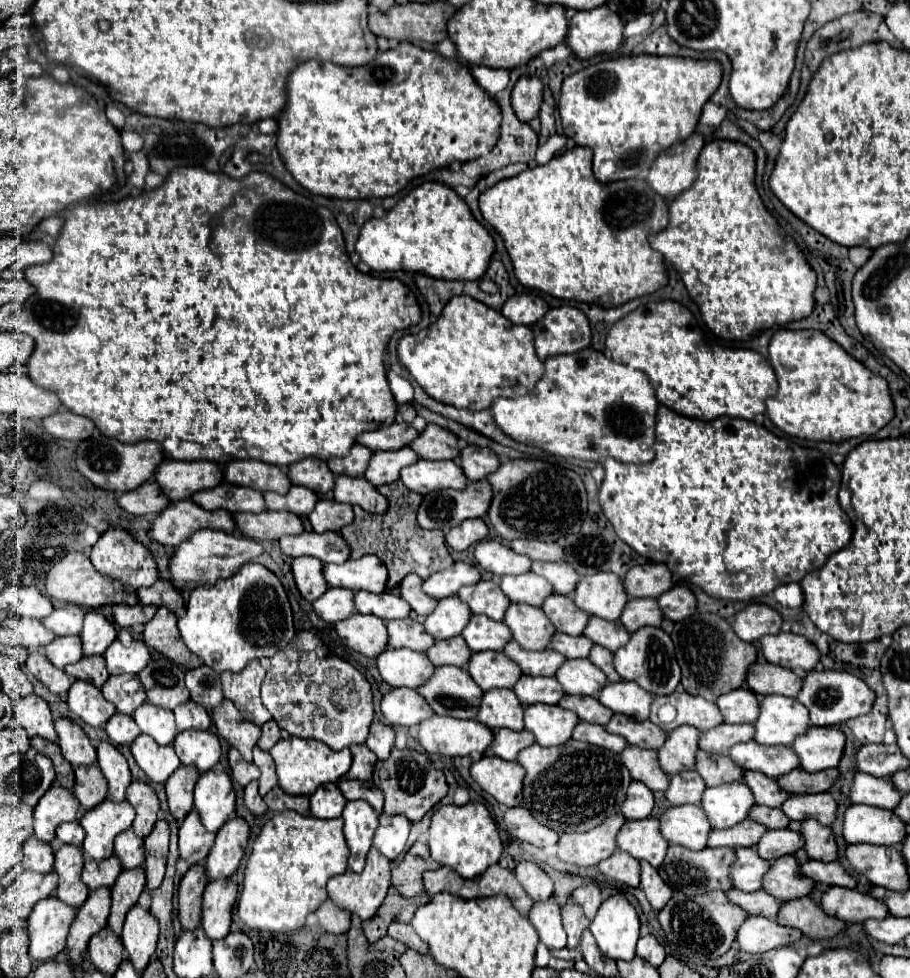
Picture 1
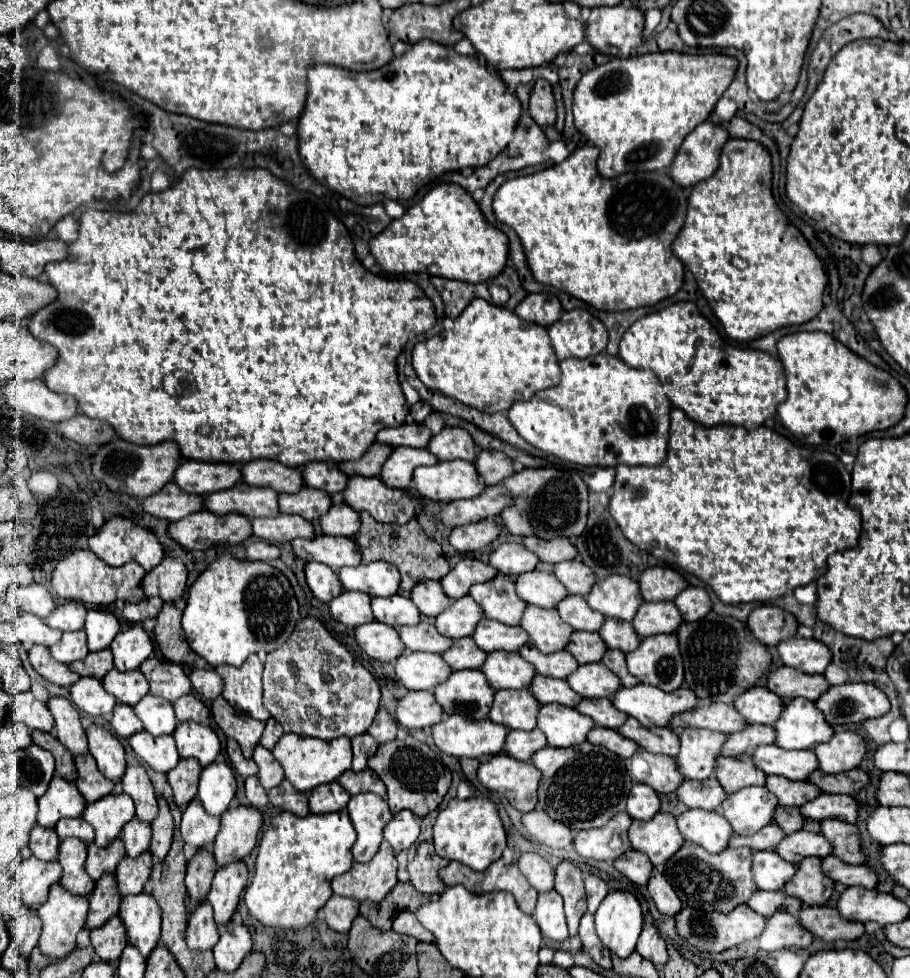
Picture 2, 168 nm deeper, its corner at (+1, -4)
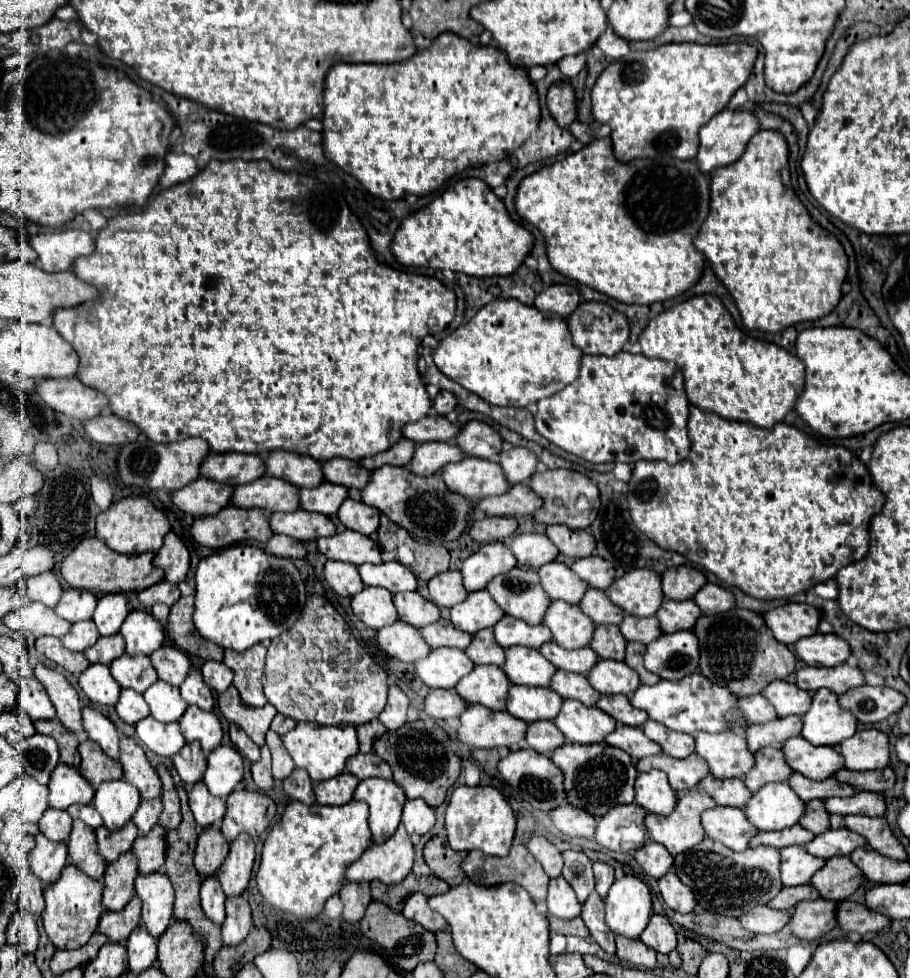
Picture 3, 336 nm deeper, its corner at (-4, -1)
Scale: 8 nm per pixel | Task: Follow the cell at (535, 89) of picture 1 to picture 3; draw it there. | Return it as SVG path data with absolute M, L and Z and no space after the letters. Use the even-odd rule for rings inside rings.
M555 81L547 91L547 107L559 127L569 127L577 115L575 93L569 81Z

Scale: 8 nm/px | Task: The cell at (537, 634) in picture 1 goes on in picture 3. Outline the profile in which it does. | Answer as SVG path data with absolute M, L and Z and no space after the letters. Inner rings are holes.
M551 601L543 615L543 625L553 633L553 641L565 649L585 647L595 629L593 621L579 611L577 605L565 601Z

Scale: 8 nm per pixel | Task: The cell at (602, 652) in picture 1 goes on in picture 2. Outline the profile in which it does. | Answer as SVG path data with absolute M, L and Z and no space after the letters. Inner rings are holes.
M608 650L602 658L602 664L606 668L610 668L622 680L622 686L636 686L638 684L638 680L634 680L634 676L630 676L630 672L626 668L626 654L624 652Z

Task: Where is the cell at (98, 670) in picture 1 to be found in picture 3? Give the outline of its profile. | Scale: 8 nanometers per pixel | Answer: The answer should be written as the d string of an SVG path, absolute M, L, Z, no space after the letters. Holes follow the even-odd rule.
M111 635L111 637L99 637L99 641L91 647L85 649L83 655L91 665L101 663L101 665L111 665L115 659L123 655L123 637Z

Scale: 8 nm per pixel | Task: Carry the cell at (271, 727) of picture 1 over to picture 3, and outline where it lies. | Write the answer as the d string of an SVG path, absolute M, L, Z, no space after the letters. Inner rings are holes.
M277 713L275 715L275 719L273 719L273 723L271 723L271 729L277 733L277 735L285 735L287 731L291 731L295 727L295 721L291 721L291 719L287 719L287 717L283 717L281 713Z

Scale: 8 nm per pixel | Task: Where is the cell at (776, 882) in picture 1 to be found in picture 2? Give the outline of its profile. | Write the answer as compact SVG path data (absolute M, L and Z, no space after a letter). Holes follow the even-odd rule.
M804 858L798 864L796 876L782 888L790 896L798 896L804 900L804 904L826 904L834 892L836 882L830 880L822 872L822 860L820 858Z

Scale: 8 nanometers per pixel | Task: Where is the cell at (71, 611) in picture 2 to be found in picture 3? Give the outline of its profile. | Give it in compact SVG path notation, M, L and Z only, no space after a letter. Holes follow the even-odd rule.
M69 589L61 595L55 613L69 621L69 623L77 623L77 621L87 621L93 617L97 599L93 593L79 593L75 589Z

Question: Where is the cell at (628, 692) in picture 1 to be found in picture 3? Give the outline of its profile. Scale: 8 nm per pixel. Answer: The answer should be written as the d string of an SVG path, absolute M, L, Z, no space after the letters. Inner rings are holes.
M691 673L691 677L683 677L683 681L659 681L657 685L639 685L637 691L629 695L633 707L647 711L649 719L663 723L671 731L681 731L695 735L699 731L719 733L721 729L739 729L745 725L727 725L723 715L731 705L735 705L735 697L727 693L727 689L705 681L701 673Z

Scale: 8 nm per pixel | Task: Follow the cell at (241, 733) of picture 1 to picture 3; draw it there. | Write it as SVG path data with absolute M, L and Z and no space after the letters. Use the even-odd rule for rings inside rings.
M229 687L227 691L219 693L217 705L219 705L219 711L223 713L223 717L229 723L239 725L255 745L263 747L265 733L269 731L269 725L271 725L275 713L277 713L277 709L273 705L265 705L265 707L259 707L259 709L249 707L241 701L235 687Z

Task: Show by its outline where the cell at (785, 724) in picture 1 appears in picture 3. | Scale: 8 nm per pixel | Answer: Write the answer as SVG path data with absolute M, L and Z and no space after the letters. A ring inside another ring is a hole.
M819 689L813 695L811 709L801 717L803 729L801 737L813 745L837 745L839 741L851 737L857 729L855 717L839 709L837 695L829 689Z

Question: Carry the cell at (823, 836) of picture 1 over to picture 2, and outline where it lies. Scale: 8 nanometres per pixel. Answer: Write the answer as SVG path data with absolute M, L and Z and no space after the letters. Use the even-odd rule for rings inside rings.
M824 820L822 834L828 842L834 844L834 856L842 858L848 864L864 864L866 856L862 852L860 832L856 824L840 822L840 820Z

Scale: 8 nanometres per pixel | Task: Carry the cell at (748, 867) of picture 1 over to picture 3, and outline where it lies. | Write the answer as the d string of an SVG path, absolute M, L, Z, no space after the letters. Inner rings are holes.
M801 845L785 847L781 849L781 883L785 887L805 885L823 863L823 859L809 855Z

